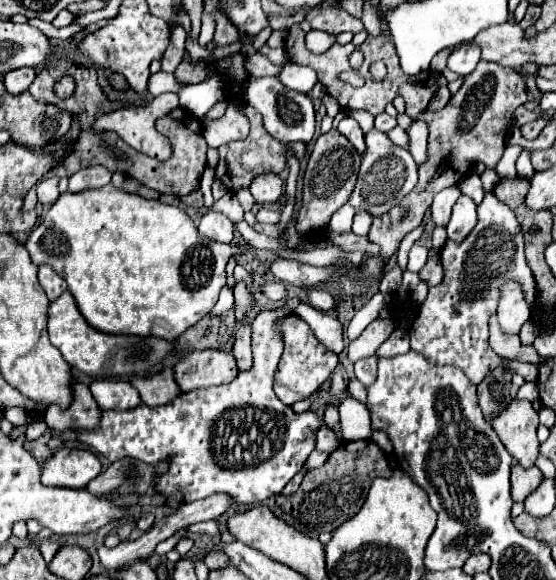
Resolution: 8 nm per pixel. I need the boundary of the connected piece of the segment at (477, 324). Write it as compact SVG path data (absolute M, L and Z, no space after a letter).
M491 192L485 194L477 206L477 224L461 244L447 240L441 248L443 282L429 288L427 300L419 306L411 328L411 350L425 356L437 366L457 366L465 376L479 384L495 368L522 375L527 381L537 381L537 367L497 356L489 346L489 318L497 312L501 286L507 280L517 280L525 292L527 304L535 302L535 278L523 254L523 234L515 214L507 204L497 200Z

